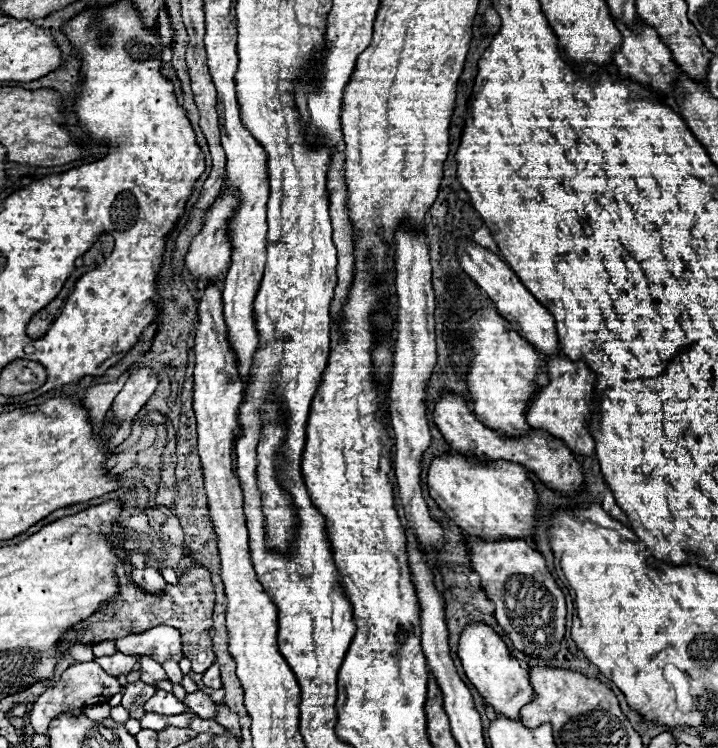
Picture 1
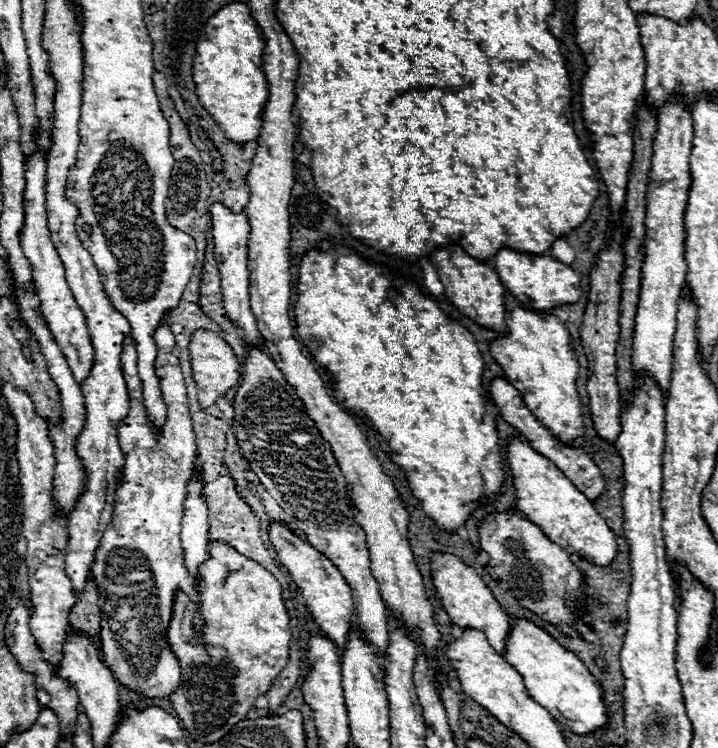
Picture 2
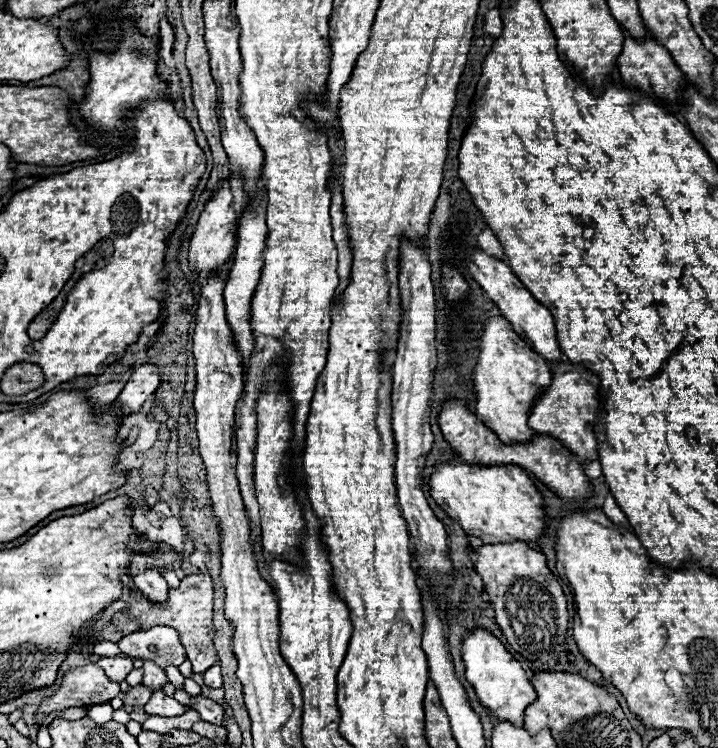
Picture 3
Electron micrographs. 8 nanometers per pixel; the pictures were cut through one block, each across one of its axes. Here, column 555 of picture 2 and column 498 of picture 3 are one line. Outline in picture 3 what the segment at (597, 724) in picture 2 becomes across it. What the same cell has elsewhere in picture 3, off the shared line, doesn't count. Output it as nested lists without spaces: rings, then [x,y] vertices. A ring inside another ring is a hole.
[[[486,628],[470,630],[462,640],[462,660],[466,666],[466,680],[476,688],[480,702],[492,710],[498,720],[512,720],[512,724],[524,722],[524,708],[536,700],[536,692],[522,670],[520,662],[504,648],[504,644]]]

